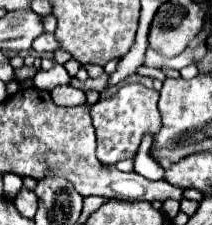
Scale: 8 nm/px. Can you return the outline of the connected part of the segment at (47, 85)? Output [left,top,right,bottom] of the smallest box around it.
[33,63,71,91]

